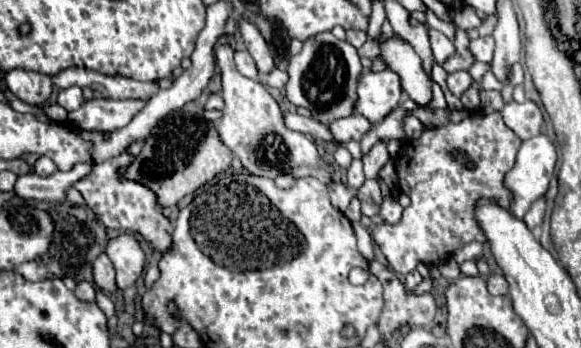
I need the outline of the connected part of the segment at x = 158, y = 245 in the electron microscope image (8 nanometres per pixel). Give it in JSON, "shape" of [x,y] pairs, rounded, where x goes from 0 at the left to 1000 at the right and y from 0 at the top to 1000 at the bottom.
{"shape":[[[213,431],[210,443],[203,443],[203,454],[189,454],[182,466],[162,471],[155,500],[148,511],[138,511],[127,529],[127,540],[145,563],[148,592],[162,609],[162,621],[179,655],[241,672],[258,701],[262,718],[286,724],[296,695],[293,678],[299,649],[293,626],[279,615],[279,598],[272,592],[272,563],[265,557],[265,546],[258,546],[255,534],[244,534],[244,523],[220,517],[213,506],[213,489],[224,477],[224,466],[231,466],[231,443],[224,443],[224,431]]]}

